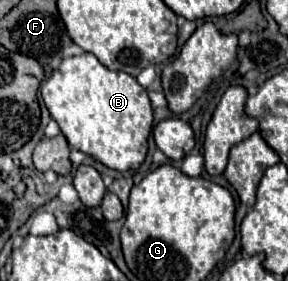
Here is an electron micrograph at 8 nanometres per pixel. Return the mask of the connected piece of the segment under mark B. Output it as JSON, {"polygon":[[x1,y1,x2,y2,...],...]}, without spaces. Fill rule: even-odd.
{"polygon":[[92,53,68,57,42,83,42,99,60,125,72,149,78,149,110,169,136,171,148,149,152,129,152,105,144,87,124,71,110,71]]}

